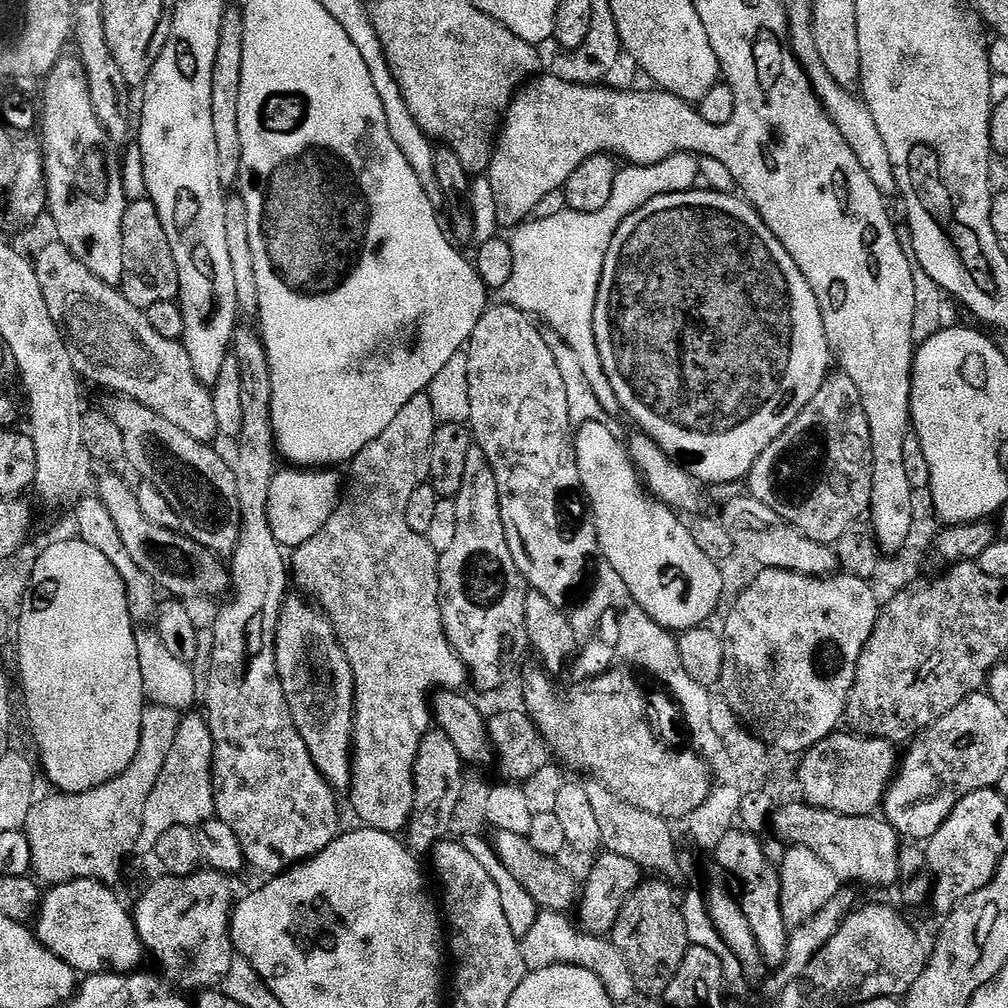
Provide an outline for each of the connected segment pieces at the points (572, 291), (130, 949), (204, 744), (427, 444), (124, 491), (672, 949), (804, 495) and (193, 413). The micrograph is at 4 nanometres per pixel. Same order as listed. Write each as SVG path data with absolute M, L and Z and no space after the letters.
M676 152L670 158L653 164L624 166L617 171L614 194L610 194L610 202L606 202L602 210L563 210L541 220L529 219L511 233L514 268L510 280L498 290L499 303L512 304L537 321L548 323L564 339L561 340L563 347L574 350L586 379L590 381L590 390L594 390L594 398L602 402L605 413L621 411L594 338L594 306L610 242L618 226L622 226L634 210L662 194L691 192L700 179L700 160L691 152Z
M72 880L68 884L49 887L43 893L35 917L34 935L46 950L50 950L62 962L66 962L78 974L131 974L146 960L144 944L136 929L133 913L112 893L113 889L99 880Z
M188 714L181 719L174 747L166 757L166 766L162 766L162 774L158 774L158 782L154 790L150 790L150 798L144 804L144 822L140 825L138 841L141 849L155 849L158 838L162 838L166 830L174 830L174 826L196 828L216 816L212 793L214 738L207 719L203 715L194 715Z
M428 393L414 394L414 398L410 398L410 402L406 402L406 406L402 406L402 410L398 410L394 422L390 422L390 426L386 426L386 430L382 430L382 434L378 438L374 438L374 442L370 442L370 446L366 446L366 450L362 450L351 460L352 481L349 484L347 481L346 491L343 493L340 503L336 505L334 514L330 514L330 522L326 522L326 526L322 526L322 530L318 530L318 534L314 534L314 538L310 538L310 542L306 542L301 548L295 549L290 556L290 572L294 577L295 587L297 584L298 587L305 588L305 590L300 590L303 590L315 601L320 611L332 623L332 629L336 631L336 637L339 638L340 645L344 647L344 653L354 674L356 711L354 713L354 747L352 749L352 783L350 785L352 808L356 811L356 816L360 819L357 821L361 825L393 834L403 833L407 829L414 810L414 798L416 797L414 762L418 758L418 746L422 746L422 738L434 724L430 694L437 690L463 689L465 687L463 684L467 685L470 680L468 668L462 657L454 650L454 646L449 642L442 622L440 557L430 546L427 536L410 530L410 522L406 522L406 506L410 502L410 497L414 494L414 490L418 490L418 486L429 483L432 475L430 462L432 461L432 443L437 427L438 421L435 416L434 405L431 398L428 397Z
M108 474L101 480L96 492L116 523L128 553L161 593L168 592L164 594L181 602L193 602L199 596L220 596L223 592L225 595L231 589L232 577L225 561L209 548L203 548L191 540L183 531L150 522L150 518L146 518L142 512L142 506L138 506L133 485L128 485L114 474Z
M645 879L634 894L630 894L626 906L622 906L622 914L618 914L618 922L612 927L610 939L626 958L637 993L659 997L673 980L678 966L682 966L682 958L690 945L686 924L682 922L677 901L672 901L669 885L663 879L652 879L656 880Z
M836 370L826 377L822 382L822 386L818 386L818 394L814 394L814 398L810 398L810 402L802 410L802 414L798 414L798 418L794 418L791 426L774 442L770 442L770 446L766 446L764 453L754 462L752 471L746 477L747 484L747 491L754 498L758 498L758 502L766 502L766 506L770 506L770 510L774 510L774 514L778 514L786 522L794 525L802 534L806 534L806 538L810 538L819 544L835 545L836 541L842 538L842 534L871 509L872 443L870 442L870 422L866 422L866 410L862 410L862 394L858 394L858 386L854 386L853 380L846 373Z
M51 243L34 256L34 263L38 282L42 282L46 306L50 306L54 322L62 329L64 339L68 341L70 358L77 374L87 383L89 380L100 388L109 388L109 393L142 402L150 410L162 414L166 422L178 426L178 430L186 430L190 438L205 442L215 441L218 436L218 417L214 414L212 389L201 382L198 374L194 374L194 366L190 366L190 354L184 349L183 343L162 338L162 334L157 334L154 326L150 326L147 315L126 302L119 287L102 282L102 278L90 274L90 270L82 262L78 262L78 258L74 258L74 254L70 254L64 244Z

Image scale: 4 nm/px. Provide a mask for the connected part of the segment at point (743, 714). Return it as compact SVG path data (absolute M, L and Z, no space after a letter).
M765 568L757 573L752 580L752 585L733 602L732 609L729 610L728 617L724 620L724 628L722 627L724 661L718 688L722 695L729 700L730 706L736 712L741 723L751 729L770 749L780 754L784 754L782 752L803 754L837 731L845 719L848 711L848 695L854 686L854 674L858 670L858 658L876 625L878 603L871 583L867 579L854 575L807 576L797 572L787 572L785 568Z

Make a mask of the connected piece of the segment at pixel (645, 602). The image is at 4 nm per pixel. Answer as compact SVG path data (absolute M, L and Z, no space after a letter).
M604 420L586 422L579 425L574 432L576 461L578 474L582 478L586 503L592 510L596 520L599 555L605 556L607 567L618 570L622 582L630 590L634 602L646 610L646 614L654 621L667 628L673 634L688 631L707 625L708 620L716 612L720 599L724 596L724 576L720 573L721 565L711 560L698 550L697 543L691 537L687 523L680 521L675 511L668 505L660 503L644 487L640 473L637 472L632 458L628 454L625 441L619 440Z

